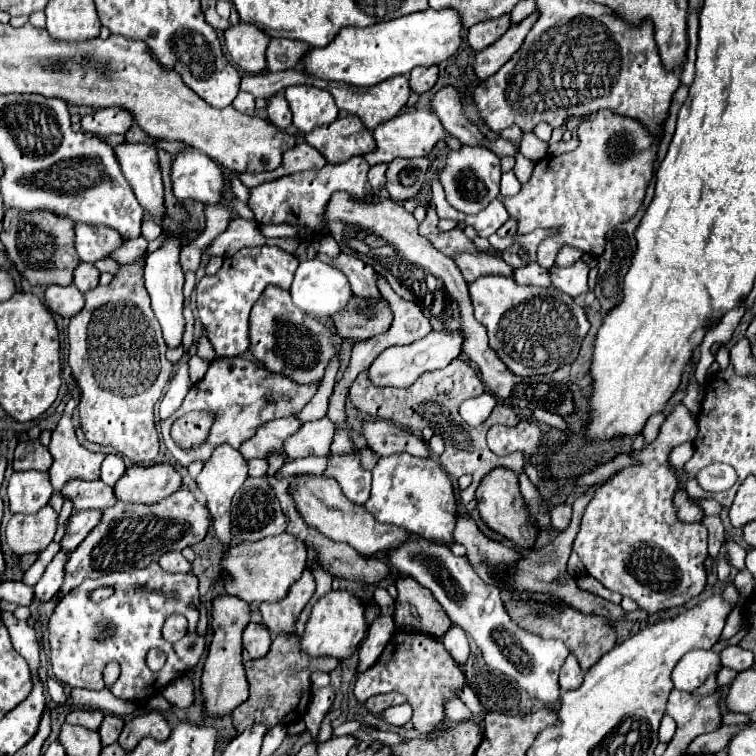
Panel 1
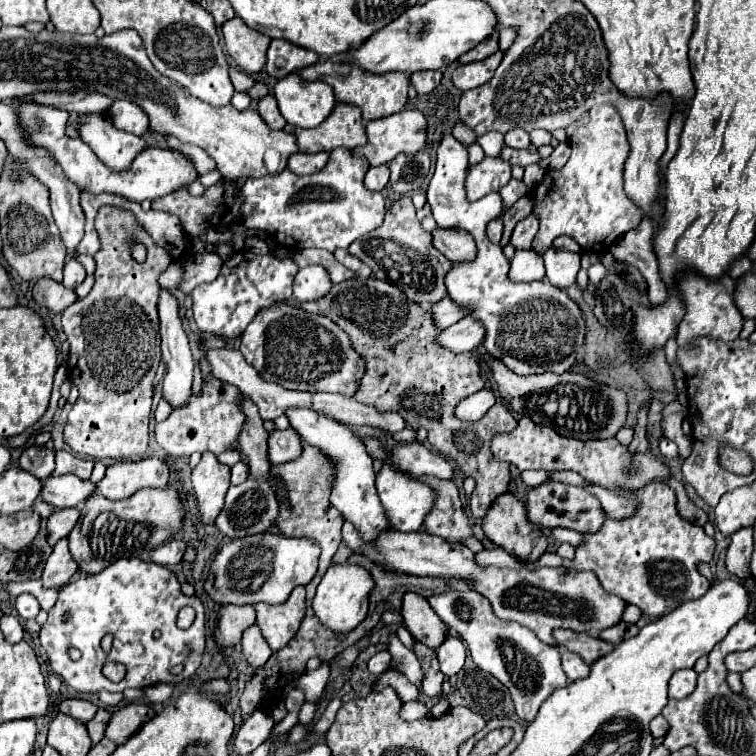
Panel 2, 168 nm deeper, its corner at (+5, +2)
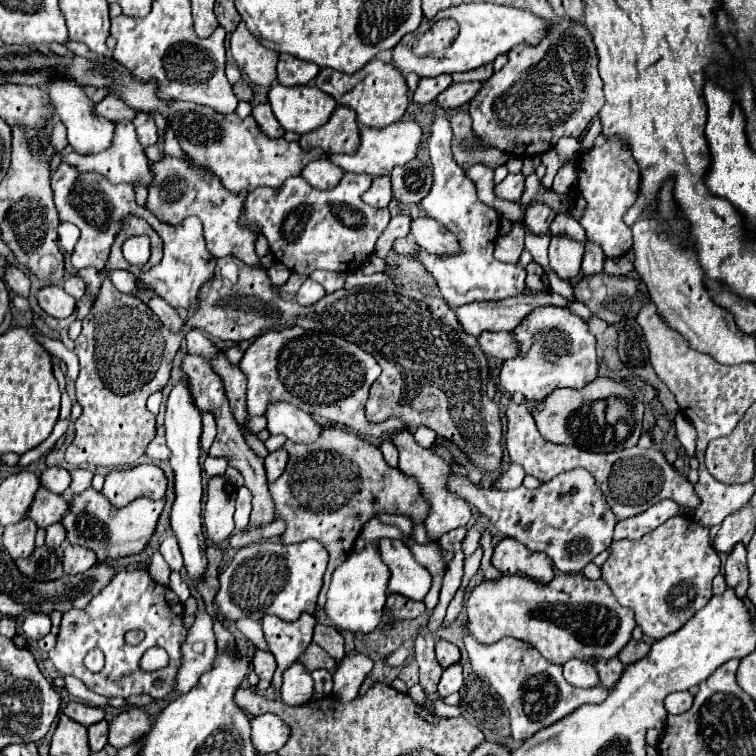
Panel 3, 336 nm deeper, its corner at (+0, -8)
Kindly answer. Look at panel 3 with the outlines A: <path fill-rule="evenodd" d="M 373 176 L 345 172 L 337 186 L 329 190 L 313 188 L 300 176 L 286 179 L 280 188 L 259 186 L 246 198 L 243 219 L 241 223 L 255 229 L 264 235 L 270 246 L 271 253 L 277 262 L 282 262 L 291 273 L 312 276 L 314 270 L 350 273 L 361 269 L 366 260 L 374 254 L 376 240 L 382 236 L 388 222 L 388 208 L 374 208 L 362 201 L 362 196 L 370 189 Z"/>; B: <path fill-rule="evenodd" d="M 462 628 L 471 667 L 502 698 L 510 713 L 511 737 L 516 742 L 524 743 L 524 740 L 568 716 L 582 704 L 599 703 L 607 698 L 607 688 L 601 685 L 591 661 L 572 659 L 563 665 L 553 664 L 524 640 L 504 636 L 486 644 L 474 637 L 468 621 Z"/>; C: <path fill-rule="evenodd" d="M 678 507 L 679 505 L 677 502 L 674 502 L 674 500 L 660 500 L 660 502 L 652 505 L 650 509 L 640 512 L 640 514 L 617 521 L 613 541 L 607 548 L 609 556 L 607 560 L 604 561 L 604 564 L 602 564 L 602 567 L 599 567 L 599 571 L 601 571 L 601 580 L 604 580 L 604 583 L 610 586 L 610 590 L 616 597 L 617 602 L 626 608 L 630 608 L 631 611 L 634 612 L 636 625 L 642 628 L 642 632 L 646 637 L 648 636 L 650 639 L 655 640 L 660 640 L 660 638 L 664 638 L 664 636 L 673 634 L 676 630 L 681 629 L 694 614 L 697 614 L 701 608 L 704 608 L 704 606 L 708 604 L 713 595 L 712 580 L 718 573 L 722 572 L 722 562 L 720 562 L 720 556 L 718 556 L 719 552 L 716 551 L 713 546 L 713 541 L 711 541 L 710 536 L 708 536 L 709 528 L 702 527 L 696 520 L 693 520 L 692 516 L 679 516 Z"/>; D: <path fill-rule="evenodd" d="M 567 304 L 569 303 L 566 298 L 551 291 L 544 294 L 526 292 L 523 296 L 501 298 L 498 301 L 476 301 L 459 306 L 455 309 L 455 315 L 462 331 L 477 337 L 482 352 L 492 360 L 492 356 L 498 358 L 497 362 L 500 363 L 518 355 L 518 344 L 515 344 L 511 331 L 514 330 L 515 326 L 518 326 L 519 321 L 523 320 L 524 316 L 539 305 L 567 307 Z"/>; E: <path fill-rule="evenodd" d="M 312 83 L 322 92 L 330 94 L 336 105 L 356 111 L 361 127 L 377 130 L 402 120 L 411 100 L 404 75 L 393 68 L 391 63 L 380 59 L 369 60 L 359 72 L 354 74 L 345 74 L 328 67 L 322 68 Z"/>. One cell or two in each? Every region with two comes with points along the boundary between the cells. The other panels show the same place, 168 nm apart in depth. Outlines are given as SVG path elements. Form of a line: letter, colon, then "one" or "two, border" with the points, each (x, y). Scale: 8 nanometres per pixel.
A: one
B: two, border (562, 665), (562, 674), (570, 683), (585, 688), (600, 685)
C: two, border (677, 515), (668, 517), (637, 539), (613, 539)
D: two, border (510, 332), (504, 330), (484, 330), (476, 336)
E: one

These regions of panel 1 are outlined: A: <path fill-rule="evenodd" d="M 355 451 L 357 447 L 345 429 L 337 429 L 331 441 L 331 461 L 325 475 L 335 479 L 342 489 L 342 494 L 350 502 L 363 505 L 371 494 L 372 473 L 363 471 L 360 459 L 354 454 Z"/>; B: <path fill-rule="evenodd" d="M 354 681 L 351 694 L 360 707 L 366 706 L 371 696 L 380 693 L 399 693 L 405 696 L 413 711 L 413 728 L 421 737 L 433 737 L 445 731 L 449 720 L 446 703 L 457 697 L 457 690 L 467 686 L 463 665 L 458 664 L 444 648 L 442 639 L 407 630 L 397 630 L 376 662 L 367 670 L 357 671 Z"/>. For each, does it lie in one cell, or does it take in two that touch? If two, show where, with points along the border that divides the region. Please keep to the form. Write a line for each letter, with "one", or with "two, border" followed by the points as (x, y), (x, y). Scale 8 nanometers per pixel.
A: one
B: one

